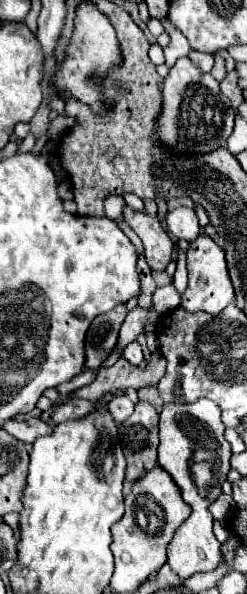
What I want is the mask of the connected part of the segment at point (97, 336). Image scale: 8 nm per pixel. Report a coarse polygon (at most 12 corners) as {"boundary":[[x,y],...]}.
{"boundary":[[119,305],[93,319],[85,367],[97,371],[113,351],[127,315]]}

